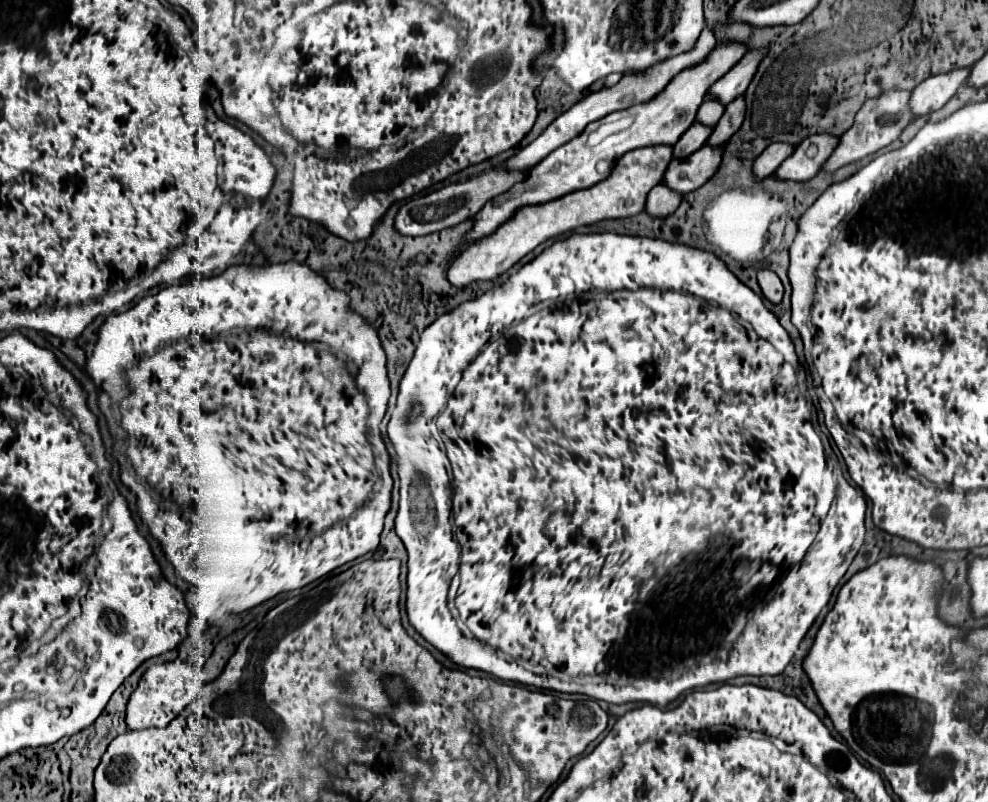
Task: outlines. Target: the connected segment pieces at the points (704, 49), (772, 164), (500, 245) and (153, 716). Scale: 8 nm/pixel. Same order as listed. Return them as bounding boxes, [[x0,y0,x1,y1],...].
[[504,28,716,170],[754,142,794,180],[448,144,672,288],[126,662,204,730]]

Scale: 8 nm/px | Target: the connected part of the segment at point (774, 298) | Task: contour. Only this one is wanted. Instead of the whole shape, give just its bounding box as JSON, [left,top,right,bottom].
[758,270,784,304]

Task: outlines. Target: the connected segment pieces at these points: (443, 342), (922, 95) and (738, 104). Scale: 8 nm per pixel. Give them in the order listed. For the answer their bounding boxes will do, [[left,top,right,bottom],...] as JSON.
[[387,232,866,708],[910,68,970,116],[708,96,746,146]]

